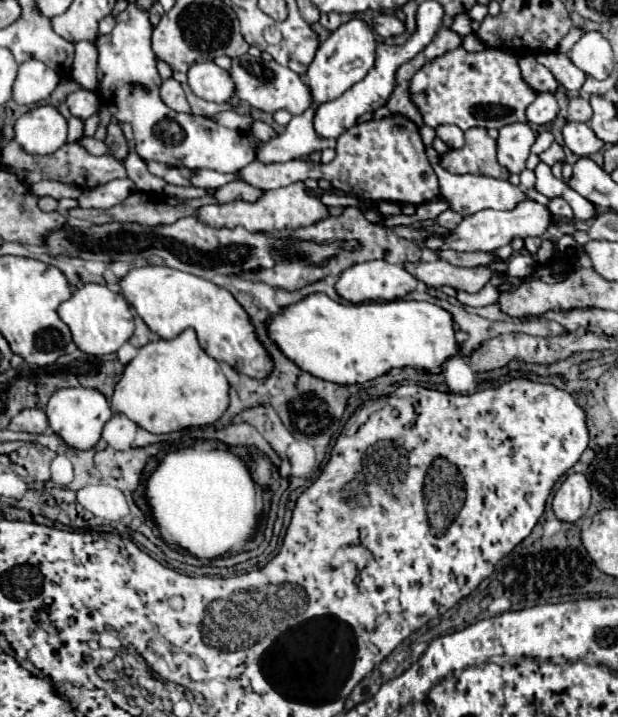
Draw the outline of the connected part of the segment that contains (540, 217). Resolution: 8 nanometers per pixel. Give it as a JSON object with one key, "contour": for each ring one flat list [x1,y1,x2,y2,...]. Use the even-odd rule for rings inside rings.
{"contour":[[525,199,521,203,517,203,515,209,509,209,509,211,495,211,495,209,483,209,483,211,477,211,473,215,467,215,463,217,463,221,457,225,455,231,451,231,447,237,441,237,433,231,425,231,425,243,423,247,435,251,439,247,443,249,453,249,453,251,491,251,491,249,497,249,497,247,503,247,503,245,509,245,511,239,515,237,541,237,549,225,553,223,553,215,551,211,547,209,547,205,541,205,533,199]]}

